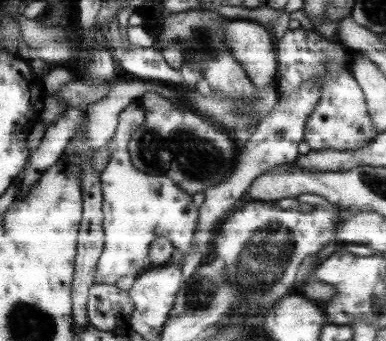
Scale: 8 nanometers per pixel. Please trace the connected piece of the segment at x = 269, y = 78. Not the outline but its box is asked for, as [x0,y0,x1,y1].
[223,20,277,90]

